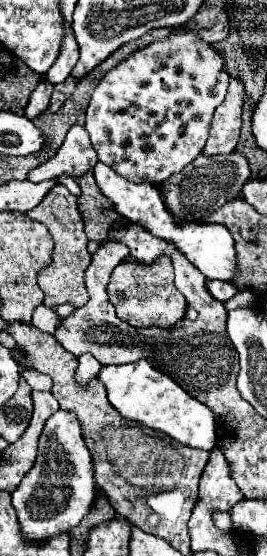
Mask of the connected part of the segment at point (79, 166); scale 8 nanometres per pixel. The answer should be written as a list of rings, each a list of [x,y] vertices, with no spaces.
[[[73,126],[59,148],[59,152],[49,158],[45,164],[39,164],[27,174],[29,182],[41,182],[51,180],[59,176],[69,176],[73,180],[79,180],[83,174],[93,170],[97,164],[97,154],[89,142],[87,130],[83,126]]]

